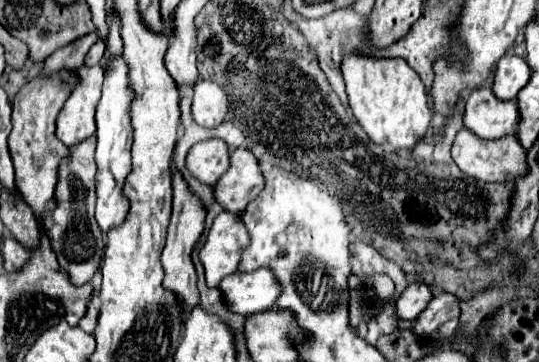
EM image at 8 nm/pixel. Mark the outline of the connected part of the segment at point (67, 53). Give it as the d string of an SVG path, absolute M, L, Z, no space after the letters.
M90 33L90 35L84 35L80 39L76 39L72 45L66 45L58 51L54 51L46 61L44 61L44 67L40 69L40 75L52 75L56 71L62 71L62 69L76 69L84 63L84 57L88 53L88 49L96 43L98 35L96 33Z

